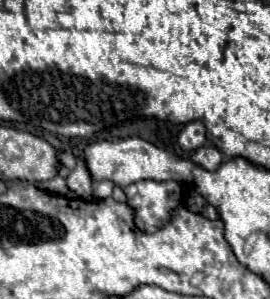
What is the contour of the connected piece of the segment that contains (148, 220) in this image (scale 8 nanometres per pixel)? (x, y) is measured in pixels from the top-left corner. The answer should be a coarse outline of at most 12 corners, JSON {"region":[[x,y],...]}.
{"region":[[139,180],[125,188],[143,232],[181,206],[181,182]]}

